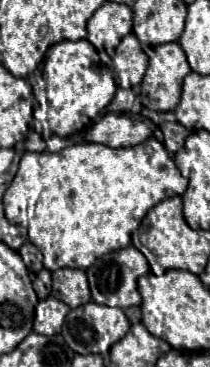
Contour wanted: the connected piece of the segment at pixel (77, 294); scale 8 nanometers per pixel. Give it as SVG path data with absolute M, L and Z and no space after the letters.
M57 269L53 277L53 297L67 303L69 307L79 307L91 301L87 275L83 269Z

